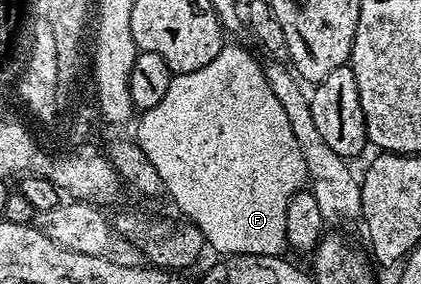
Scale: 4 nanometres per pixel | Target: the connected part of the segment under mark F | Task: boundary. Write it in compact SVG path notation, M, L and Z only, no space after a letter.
M223 45L222 51L204 68L196 68L196 72L187 74L174 74L170 79L168 92L164 92L164 100L156 104L156 108L145 111L138 122L138 134L136 141L138 147L152 160L152 168L160 172L162 189L172 201L178 205L178 210L183 219L193 222L193 224L203 233L205 245L211 250L219 250L219 255L229 256L232 254L273 254L275 256L283 253L286 246L286 213L288 204L293 194L298 193L307 185L306 165L304 156L300 152L300 144L296 144L296 136L292 136L292 124L288 124L288 116L284 113L284 108L280 108L280 100L272 96L272 88L266 79L263 63L258 63L248 51L242 46Z

